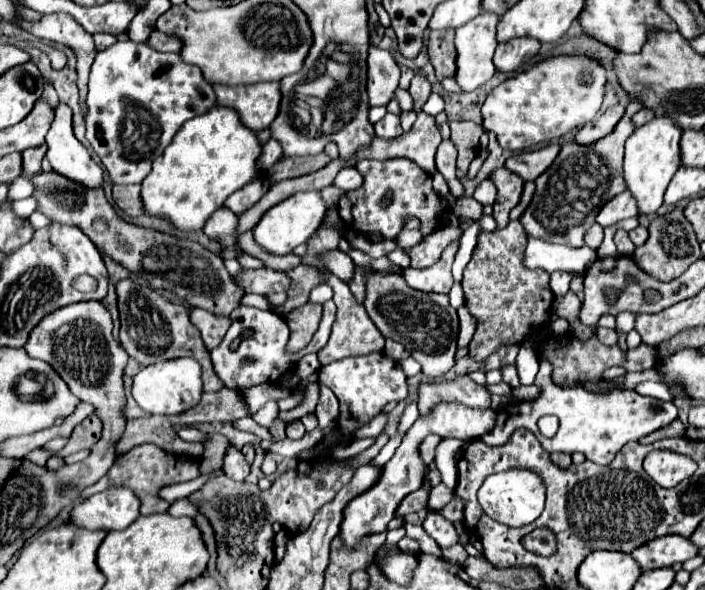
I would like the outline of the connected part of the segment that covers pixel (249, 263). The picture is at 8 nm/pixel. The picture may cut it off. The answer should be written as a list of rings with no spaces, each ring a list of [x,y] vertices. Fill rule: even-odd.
[[[236,247],[236,250],[238,250],[238,262],[242,268],[262,268],[262,262],[258,258],[246,254],[240,247]]]

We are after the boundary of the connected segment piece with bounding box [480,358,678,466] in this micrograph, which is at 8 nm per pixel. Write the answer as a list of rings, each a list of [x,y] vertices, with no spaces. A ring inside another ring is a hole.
[[[542,358],[539,360],[539,371],[536,376],[536,384],[542,386],[542,394],[532,402],[508,404],[504,406],[504,410],[500,408],[494,430],[490,434],[484,434],[480,439],[489,446],[500,446],[509,441],[514,430],[526,428],[540,438],[542,446],[548,452],[582,452],[594,464],[606,466],[616,458],[624,444],[668,426],[678,416],[678,410],[672,402],[660,402],[656,398],[640,396],[636,390],[612,390],[608,394],[592,394],[582,386],[566,390],[558,388],[552,382],[550,374],[552,365],[546,362],[546,358]],[[546,414],[554,414],[560,418],[560,430],[554,438],[544,438],[538,430],[538,418]]]

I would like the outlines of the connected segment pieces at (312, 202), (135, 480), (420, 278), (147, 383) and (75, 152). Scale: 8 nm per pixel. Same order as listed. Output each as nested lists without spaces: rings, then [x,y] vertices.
[[[318,190],[296,192],[290,198],[286,198],[284,202],[272,206],[262,216],[258,226],[254,226],[254,238],[262,248],[266,248],[272,254],[290,254],[298,244],[304,244],[320,228],[326,210],[328,208]]]
[[[140,444],[136,448],[132,448],[130,452],[122,454],[118,458],[118,462],[114,462],[114,466],[108,470],[106,476],[102,476],[94,486],[86,488],[82,492],[84,498],[90,498],[92,494],[96,492],[102,492],[106,488],[112,488],[112,486],[126,486],[130,490],[134,490],[140,498],[141,506],[140,513],[144,514],[158,514],[158,512],[166,512],[170,508],[170,502],[158,498],[158,492],[164,488],[164,486],[172,486],[172,484],[178,484],[178,482],[186,482],[186,480],[192,480],[200,474],[200,460],[198,458],[192,458],[192,456],[184,456],[184,462],[178,458],[178,456],[172,456],[164,450],[160,450],[158,446],[154,444]]]
[[[452,242],[446,246],[446,250],[442,252],[442,258],[430,266],[430,268],[406,268],[404,278],[408,282],[408,286],[412,286],[414,290],[420,292],[440,292],[440,294],[448,294],[454,280],[452,280],[452,262],[454,262],[454,254],[458,250],[458,242]]]
[[[182,356],[166,362],[156,362],[146,368],[142,368],[134,376],[132,396],[138,402],[138,406],[148,414],[180,414],[196,406],[202,398],[202,370],[198,360],[192,356]]]
[[[66,104],[56,106],[56,118],[46,136],[46,144],[54,172],[88,190],[98,190],[102,186],[102,168],[76,140],[72,132],[72,110]]]

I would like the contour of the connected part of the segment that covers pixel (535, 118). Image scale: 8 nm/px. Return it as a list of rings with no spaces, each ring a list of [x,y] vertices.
[[[580,54],[552,56],[514,74],[488,94],[482,106],[484,128],[494,132],[498,144],[506,150],[522,150],[510,146],[534,148],[590,122],[602,106],[604,86],[606,68],[596,58]]]

